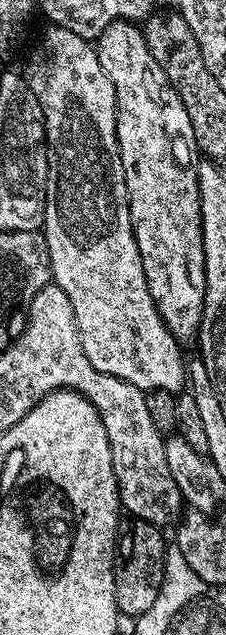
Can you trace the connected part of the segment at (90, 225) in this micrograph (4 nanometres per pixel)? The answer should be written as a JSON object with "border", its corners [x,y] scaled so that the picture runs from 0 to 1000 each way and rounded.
{"border":[[[221,39],[217,49],[164,66],[164,74],[128,85],[128,99],[102,109],[102,121],[115,132],[155,145],[173,164],[190,170],[199,184],[199,231],[208,233],[208,258],[217,260],[217,282],[199,291],[199,353],[190,367],[208,378],[208,397],[226,403],[226,422],[235,424],[230,443],[279,460],[296,460],[296,472],[314,472],[314,485],[332,485],[332,510],[350,523],[350,535],[367,542],[367,554],[385,567],[403,567],[412,578],[438,586],[473,586],[473,592],[509,592],[597,611],[637,614],[761,614],[796,616],[796,608],[823,606],[823,565],[801,564],[805,546],[783,531],[730,513],[730,507],[704,498],[686,485],[686,472],[668,472],[668,460],[650,454],[650,435],[633,435],[633,409],[615,403],[615,384],[597,384],[597,365],[580,359],[580,334],[562,315],[562,290],[553,272],[535,257],[535,241],[518,225],[518,159],[509,157],[509,139],[456,113],[456,101],[438,101],[416,68],[389,60],[350,57],[274,41]]]}

